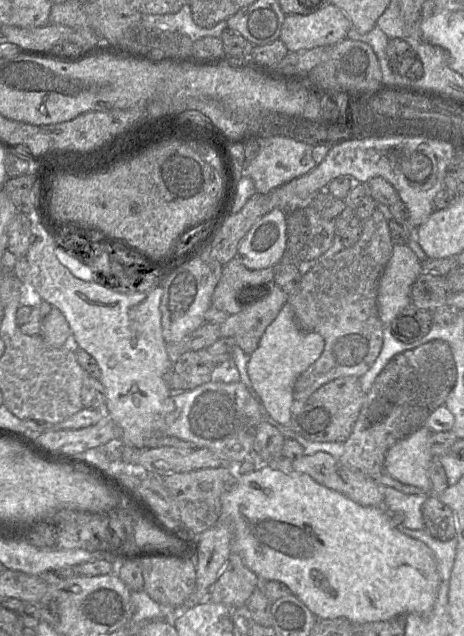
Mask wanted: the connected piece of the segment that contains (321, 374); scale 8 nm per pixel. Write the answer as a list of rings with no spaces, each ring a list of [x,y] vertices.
[[[376,207],[373,214],[363,220],[363,230],[356,244],[317,263],[302,275],[299,285],[289,295],[288,303],[298,326],[304,331],[319,333],[324,339],[319,358],[295,382],[292,418],[302,412],[308,398],[322,385],[341,377],[360,378],[377,359],[385,327],[378,314],[378,287],[393,247],[388,221]]]

